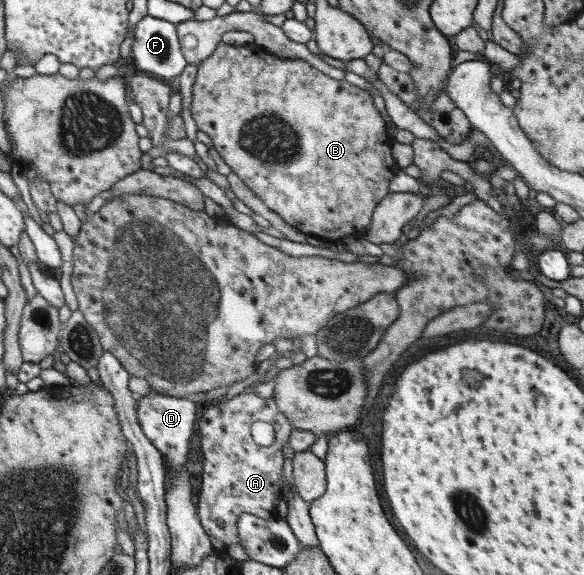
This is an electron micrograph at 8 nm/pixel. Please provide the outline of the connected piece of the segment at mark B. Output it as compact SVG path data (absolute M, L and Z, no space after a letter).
M219 42L217 49L204 59L197 69L197 77L193 90L191 113L199 131L207 133L213 140L214 148L219 152L223 161L231 167L247 187L263 200L271 211L289 225L296 227L301 233L316 235L319 239L329 243L343 243L345 236L360 236L366 234L366 228L371 224L373 210L377 204L389 193L389 181L401 169L392 154L392 142L387 133L386 123L381 118L379 110L373 104L371 93L352 85L346 80L337 81L315 69L304 59L283 59L266 52L255 43L246 46L233 46Z

